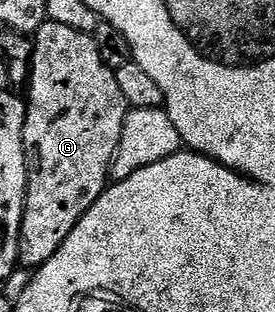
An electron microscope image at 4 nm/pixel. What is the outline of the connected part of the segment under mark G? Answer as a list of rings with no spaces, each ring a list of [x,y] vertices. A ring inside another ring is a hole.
[[[45,20],[44,24],[36,28],[32,42],[32,74],[28,76],[28,84],[26,86],[26,108],[28,114],[24,120],[24,154],[28,160],[28,186],[26,187],[26,199],[24,200],[24,210],[22,211],[22,223],[20,224],[20,259],[19,264],[24,265],[29,271],[35,271],[41,265],[45,265],[47,261],[54,255],[54,251],[58,251],[58,247],[62,247],[62,243],[66,243],[66,235],[70,235],[70,231],[74,231],[76,224],[82,219],[82,215],[86,211],[90,211],[90,207],[94,207],[94,203],[104,194],[104,190],[110,184],[110,174],[112,172],[112,160],[118,151],[118,143],[122,135],[122,127],[124,120],[128,114],[130,106],[126,103],[126,99],[122,95],[122,90],[118,88],[118,79],[116,71],[110,67],[106,67],[106,63],[102,63],[102,55],[98,55],[98,47],[94,43],[91,33],[83,33],[82,31],[74,31],[74,27],[62,27],[62,23],[54,23]]]

